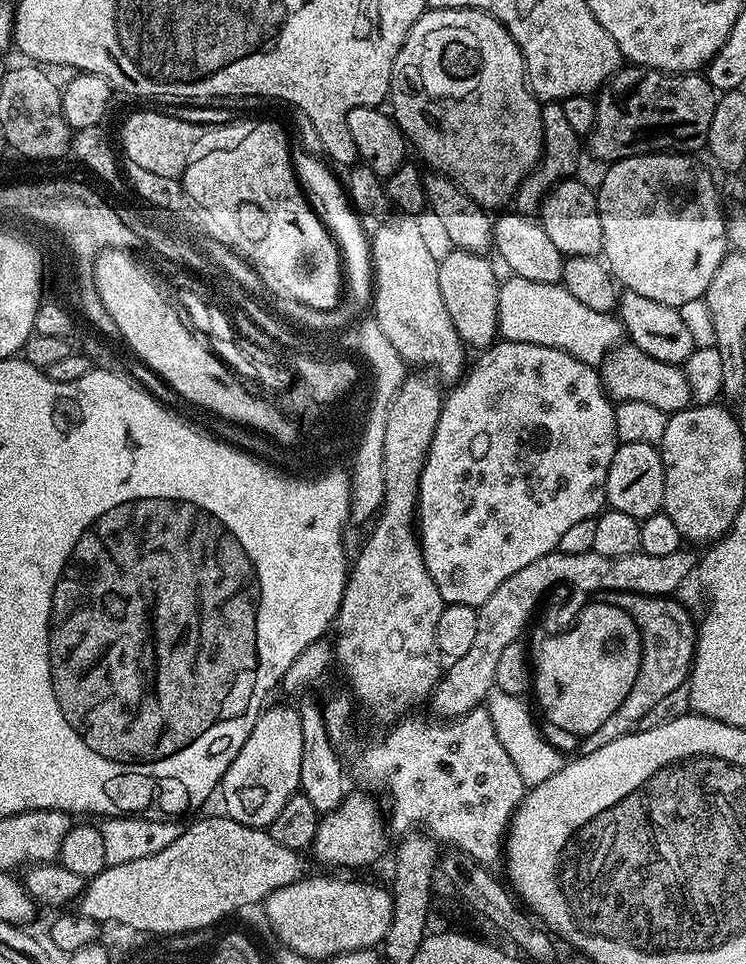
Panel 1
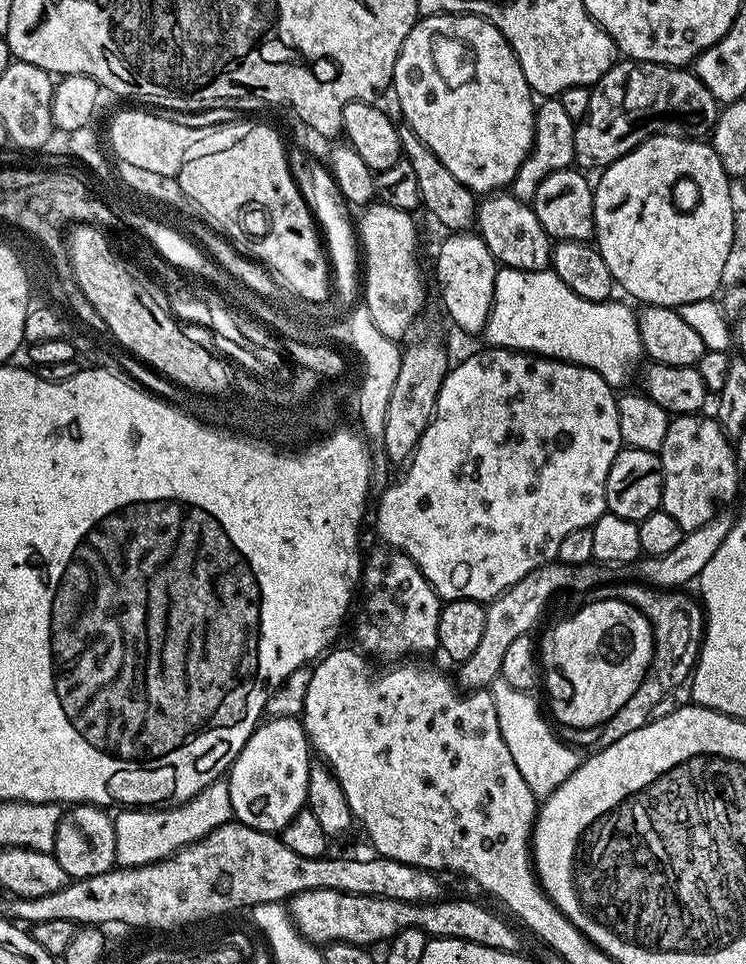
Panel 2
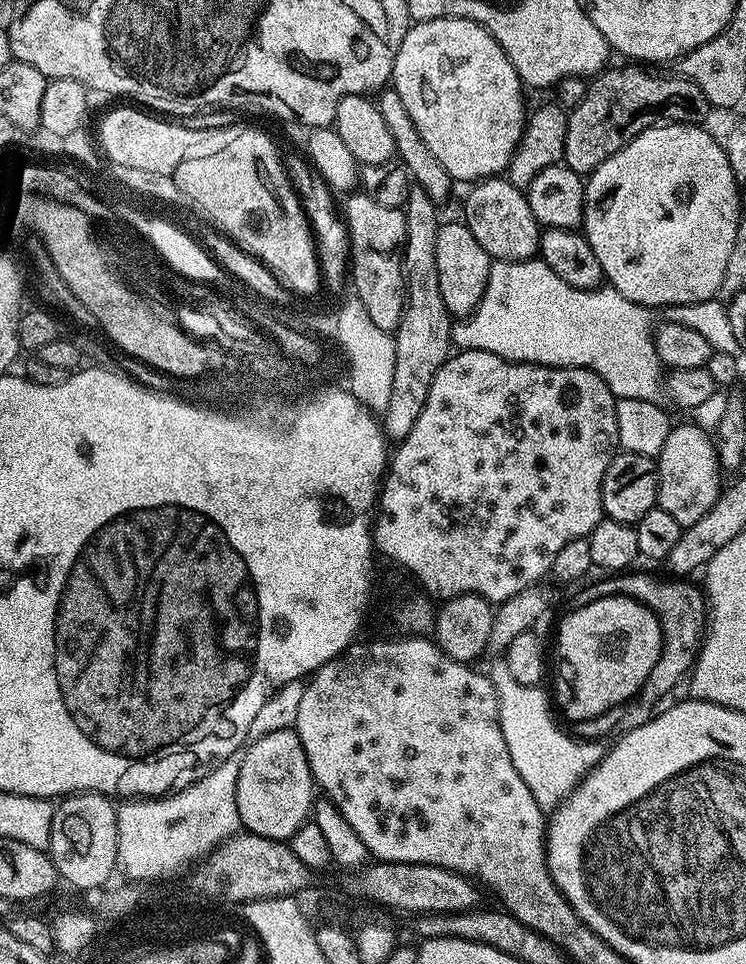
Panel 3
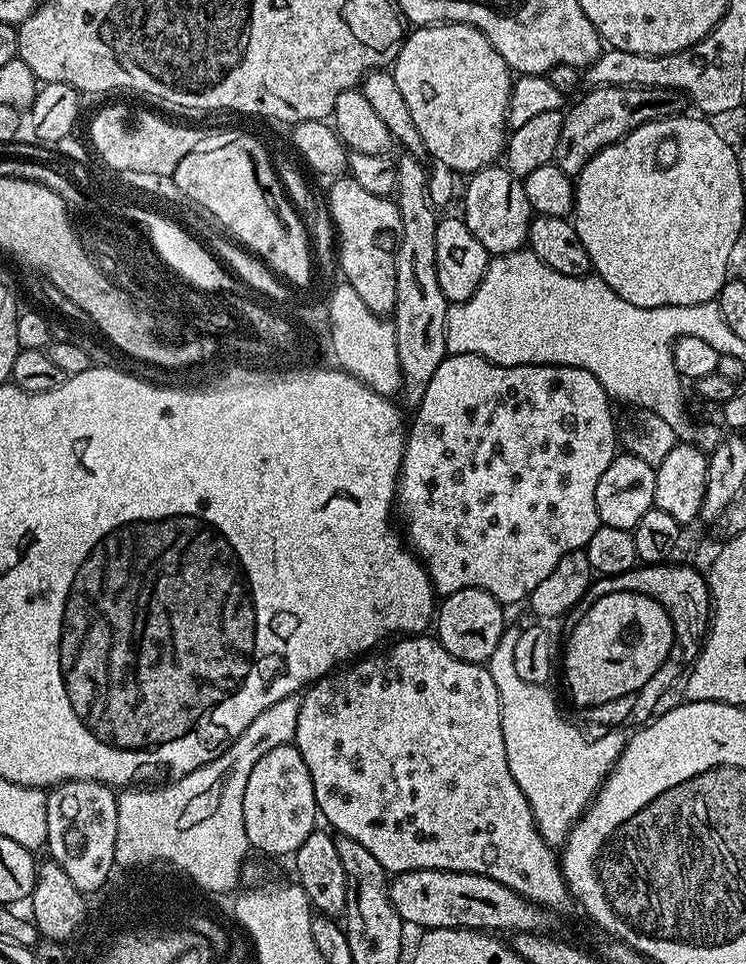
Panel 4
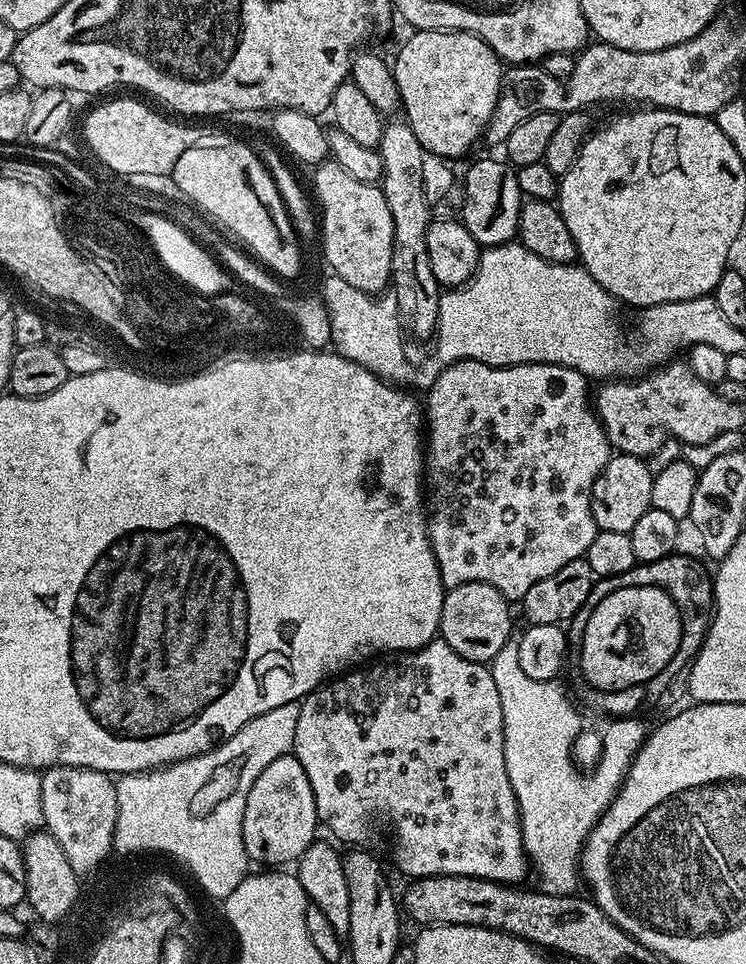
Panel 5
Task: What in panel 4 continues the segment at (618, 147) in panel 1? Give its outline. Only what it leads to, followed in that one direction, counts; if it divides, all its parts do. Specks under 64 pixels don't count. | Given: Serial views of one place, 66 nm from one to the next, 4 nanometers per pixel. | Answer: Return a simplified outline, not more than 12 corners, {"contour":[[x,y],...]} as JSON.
{"contour":[[595,86],[564,112],[554,162],[573,178],[683,92]]}

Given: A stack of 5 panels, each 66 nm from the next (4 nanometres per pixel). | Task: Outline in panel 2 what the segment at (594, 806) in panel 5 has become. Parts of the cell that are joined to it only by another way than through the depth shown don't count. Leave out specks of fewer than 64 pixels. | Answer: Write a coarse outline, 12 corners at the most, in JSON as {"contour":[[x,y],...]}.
{"contour":[[490,686],[502,738],[536,797],[581,753],[540,713],[535,695]]}

